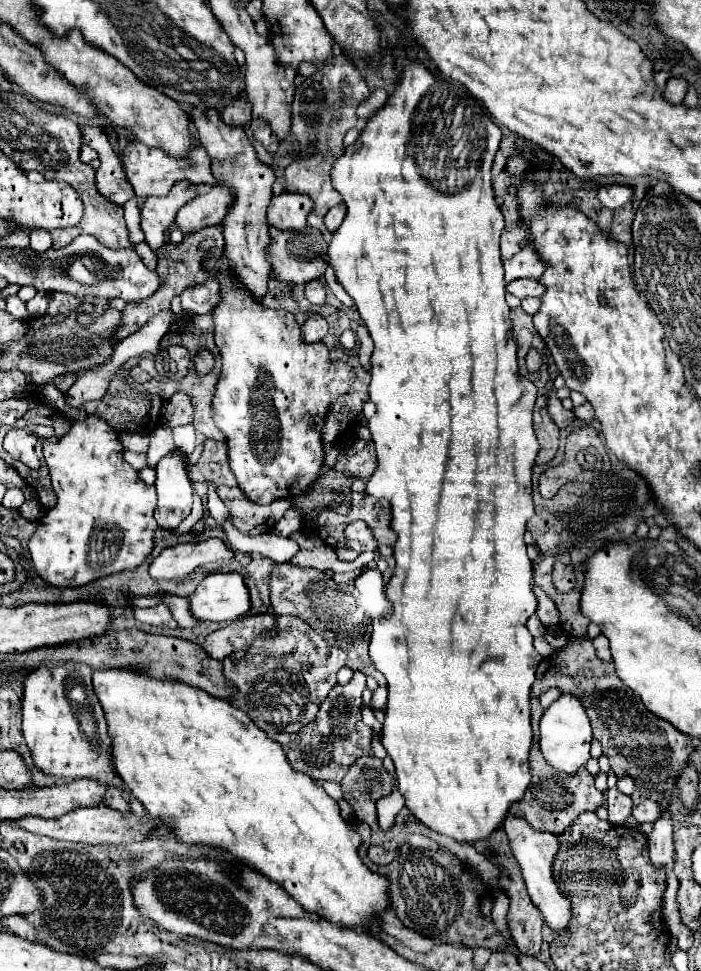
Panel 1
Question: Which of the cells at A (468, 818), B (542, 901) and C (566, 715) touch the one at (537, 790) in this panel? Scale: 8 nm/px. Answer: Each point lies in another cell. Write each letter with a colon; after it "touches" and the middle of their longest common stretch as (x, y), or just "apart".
A: touches (521, 798)
B: touches (532, 827)
C: touches (564, 772)

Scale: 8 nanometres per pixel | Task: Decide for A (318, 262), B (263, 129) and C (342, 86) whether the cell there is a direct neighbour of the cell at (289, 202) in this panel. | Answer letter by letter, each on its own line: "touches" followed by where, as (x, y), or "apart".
A: touches (291, 229)
B: apart
C: touches (305, 195)

